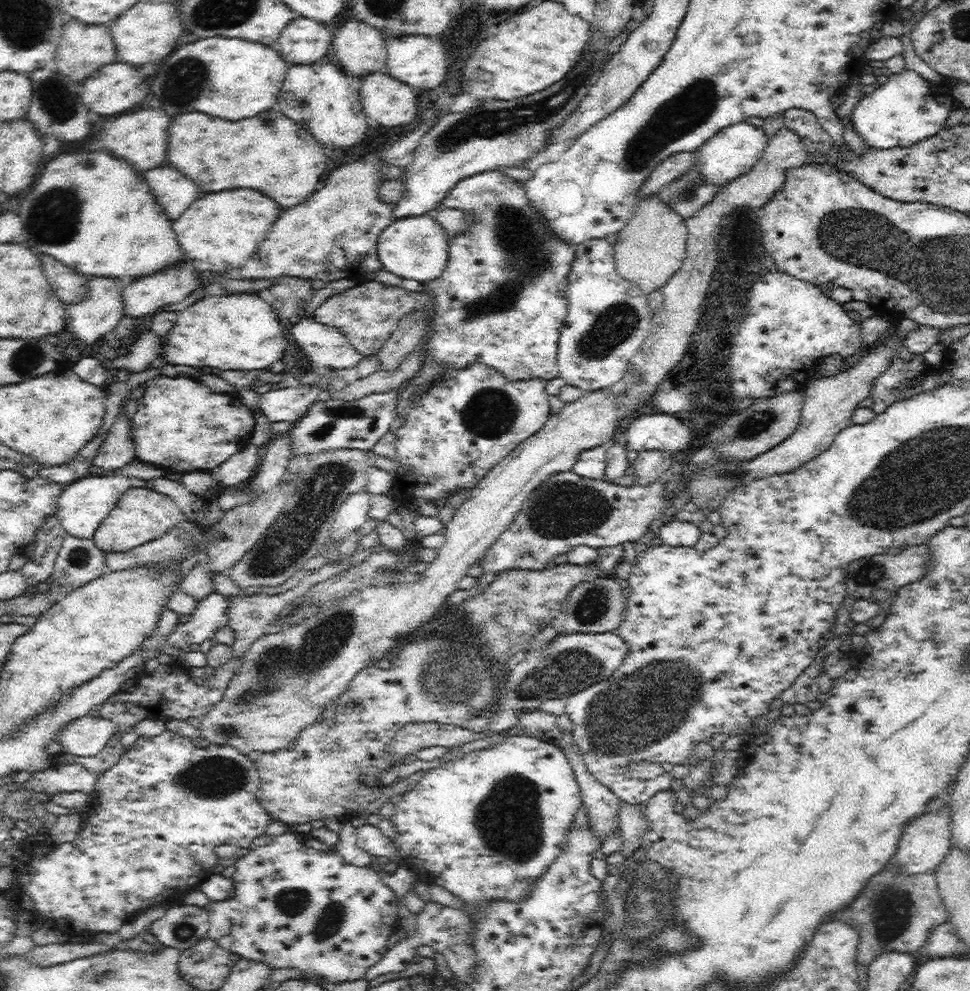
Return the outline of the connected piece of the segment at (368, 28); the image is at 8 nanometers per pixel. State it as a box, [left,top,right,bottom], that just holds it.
[331,18,388,78]

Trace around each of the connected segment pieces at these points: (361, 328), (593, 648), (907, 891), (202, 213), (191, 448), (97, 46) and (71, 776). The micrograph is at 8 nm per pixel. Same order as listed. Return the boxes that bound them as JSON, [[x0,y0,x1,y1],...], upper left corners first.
[[312,279,430,356],[488,631,625,733],[822,860,950,965],[174,188,280,272],[130,375,254,474],[51,20,116,82],[24,762,97,796]]

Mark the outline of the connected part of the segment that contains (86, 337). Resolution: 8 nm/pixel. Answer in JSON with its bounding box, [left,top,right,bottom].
[66,276,125,343]

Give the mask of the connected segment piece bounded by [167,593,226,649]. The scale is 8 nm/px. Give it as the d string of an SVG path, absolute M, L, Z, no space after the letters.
M219 593L213 598L207 598L198 603L188 622L178 623L176 628L167 636L168 643L178 648L187 648L192 644L200 645L206 639L213 637L213 633L226 625L225 596Z

